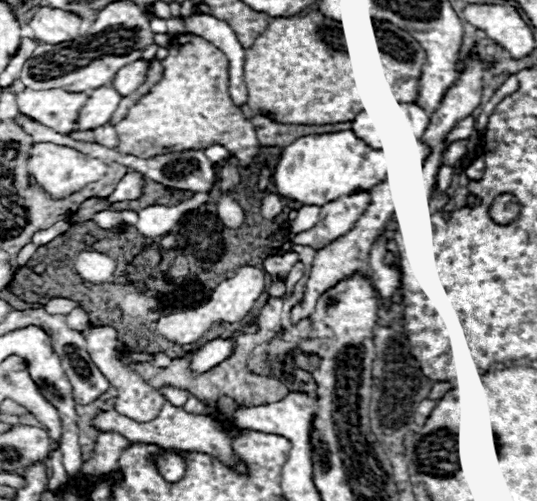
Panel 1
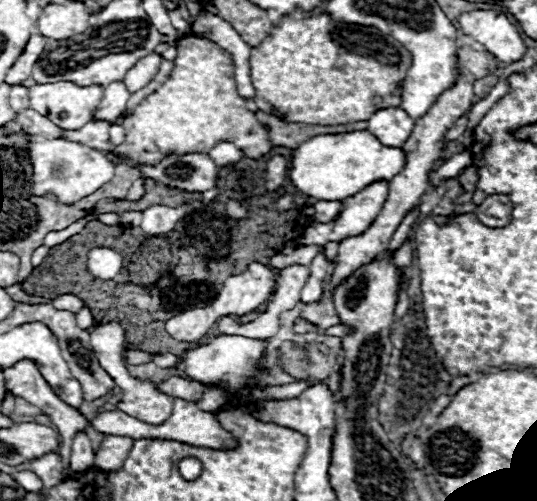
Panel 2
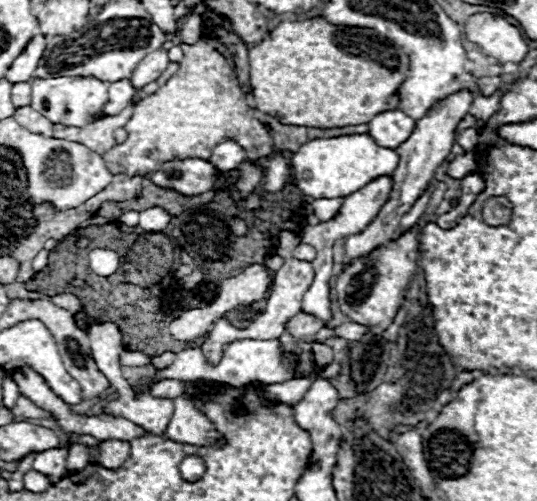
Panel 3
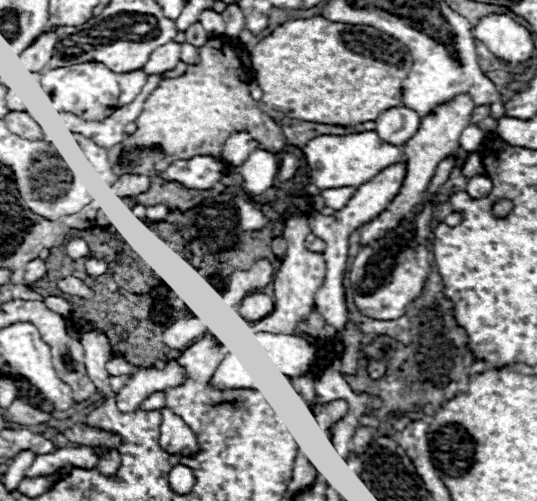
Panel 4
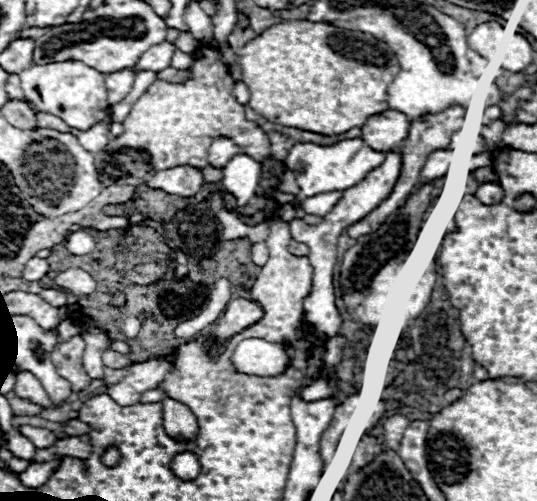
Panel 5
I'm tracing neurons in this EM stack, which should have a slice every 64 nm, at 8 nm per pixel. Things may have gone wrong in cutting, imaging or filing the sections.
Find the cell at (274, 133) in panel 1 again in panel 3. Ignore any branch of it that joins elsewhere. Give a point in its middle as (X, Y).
(286, 138)

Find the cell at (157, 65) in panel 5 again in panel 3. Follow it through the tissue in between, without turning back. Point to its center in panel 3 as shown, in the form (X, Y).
(152, 67)

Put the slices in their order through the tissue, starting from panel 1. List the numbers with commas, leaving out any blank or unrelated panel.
1, 2, 3, 4, 5

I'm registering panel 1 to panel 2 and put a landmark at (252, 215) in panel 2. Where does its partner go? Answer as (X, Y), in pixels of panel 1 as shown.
(242, 217)

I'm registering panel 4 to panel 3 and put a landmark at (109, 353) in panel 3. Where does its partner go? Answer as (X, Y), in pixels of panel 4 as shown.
(101, 359)

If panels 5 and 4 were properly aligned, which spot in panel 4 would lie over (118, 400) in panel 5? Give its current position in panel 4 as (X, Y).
(117, 410)

